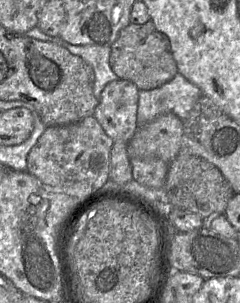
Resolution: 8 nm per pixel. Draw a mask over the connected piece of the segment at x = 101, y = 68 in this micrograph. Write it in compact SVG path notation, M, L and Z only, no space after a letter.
M37 27L25 33L26 36L40 41L58 44L66 48L70 53L83 59L93 70L94 73L94 96L99 100L104 87L118 78L109 64L110 47L102 45L71 45L65 42L60 36L51 37L44 34Z

